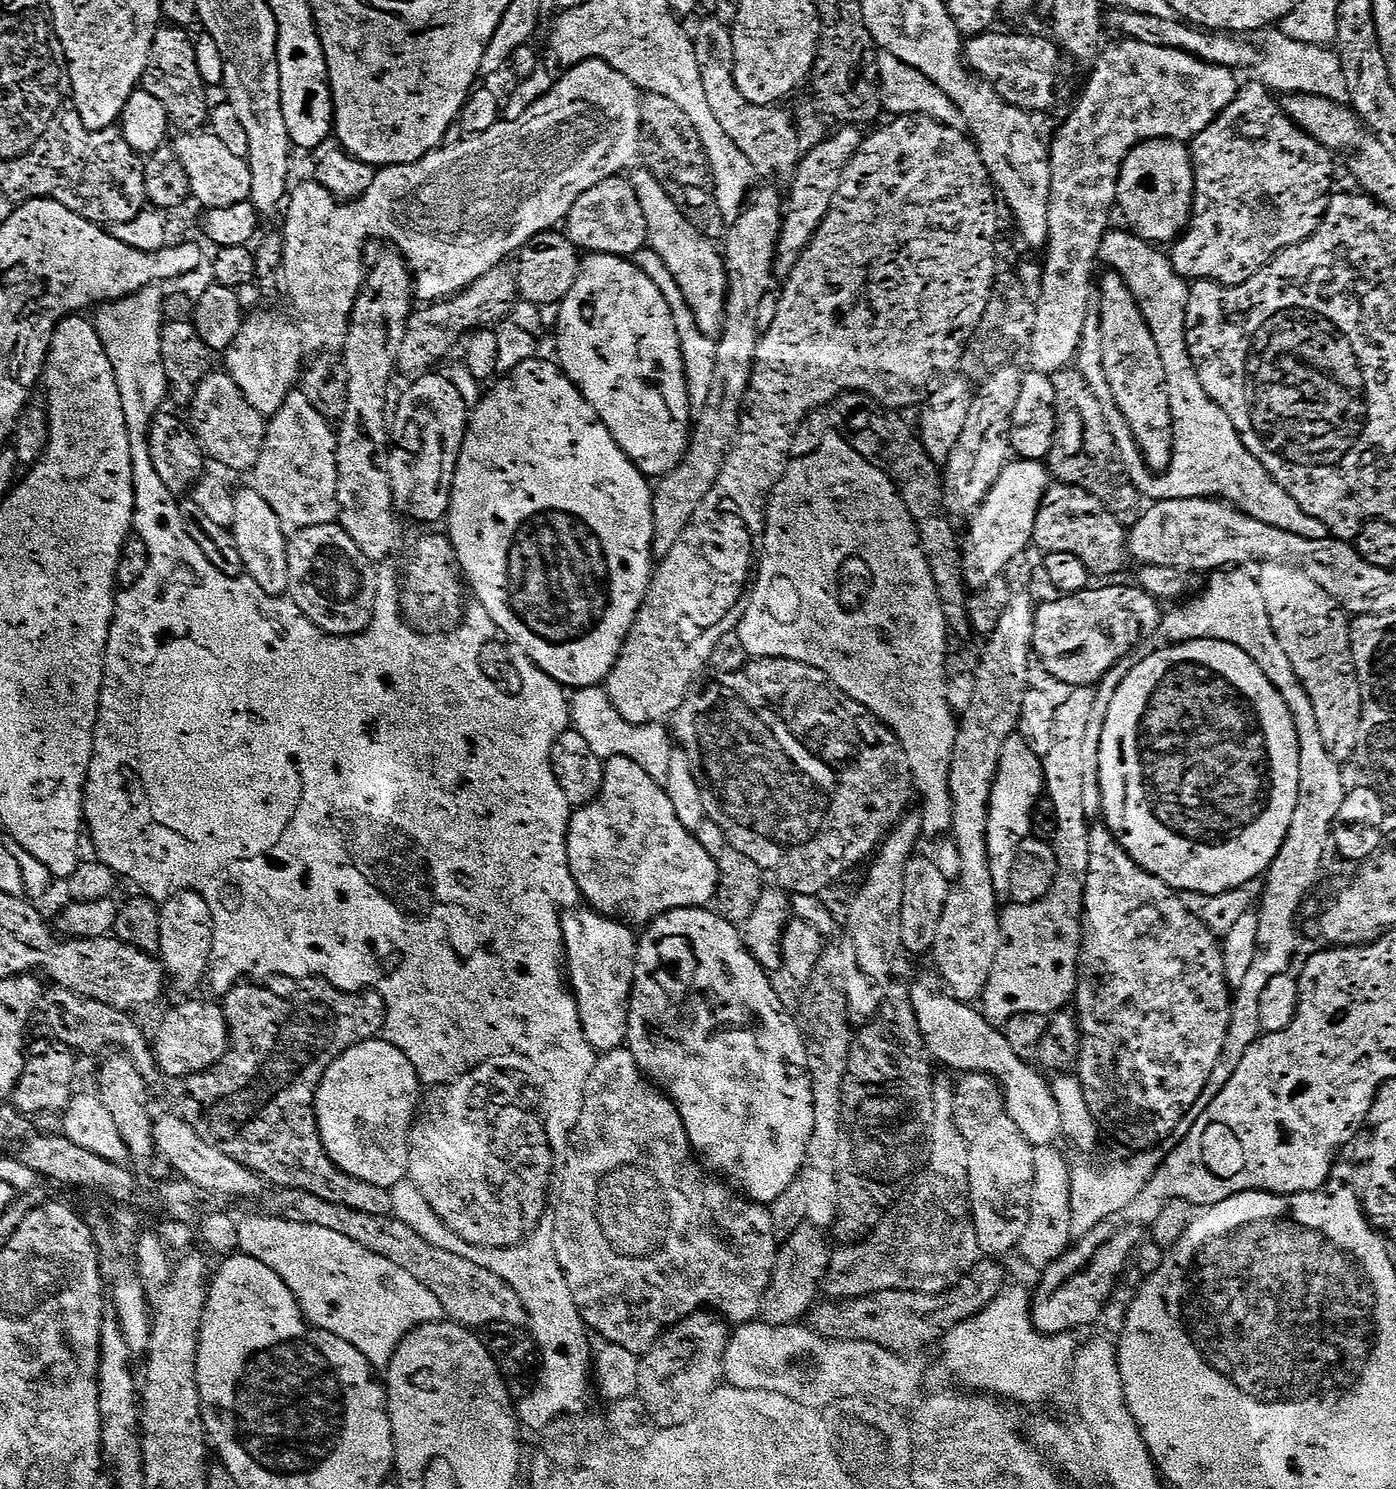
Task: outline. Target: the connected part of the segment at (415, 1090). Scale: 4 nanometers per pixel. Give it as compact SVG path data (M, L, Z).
M373 1038L370 1043L364 1044L364 1048L356 1048L356 1052L348 1052L348 1056L344 1056L344 1060L340 1060L340 1064L332 1068L332 1072L326 1073L328 1080L320 1080L324 1083L324 1092L319 1092L320 1122L378 1122L378 1126L412 1126L412 1121L416 1118L416 1109L420 1107L422 1099L420 1076L414 1070L410 1058L406 1058L406 1054L394 1047L387 1038Z

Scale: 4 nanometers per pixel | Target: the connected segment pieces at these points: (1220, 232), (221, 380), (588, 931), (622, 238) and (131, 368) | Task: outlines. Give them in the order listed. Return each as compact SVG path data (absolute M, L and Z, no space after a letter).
M1217 122L1206 130L1202 130L1199 136L1191 141L1190 151L1194 161L1194 171L1196 173L1196 190L1190 209L1190 219L1182 235L1171 245L1170 259L1174 270L1179 276L1184 277L1189 282L1197 280L1213 280L1216 284L1241 284L1249 280L1255 272L1265 271L1266 266L1271 265L1272 257L1277 252L1281 252L1295 244L1301 244L1316 231L1318 222L1302 222L1300 218L1266 218L1266 188L1274 188L1274 152L1282 148L1282 144L1290 138L1290 130L1278 132L1274 128L1274 122Z
M224 370L209 371L194 389L191 433L208 460L217 460L237 474L255 469L260 449L264 447L266 420L251 406L235 384L235 375Z
M580 906L577 912L565 911L560 917L560 929L564 932L562 956L566 961L566 980L576 1000L586 1042L597 1053L612 1052L628 1039L630 977L638 950L637 937L632 937L629 925L610 920L587 906Z
M615 175L598 182L592 189L586 190L568 212L567 219L562 224L562 231L581 253L632 258L640 247L648 244L642 206L638 206L638 198L631 183L622 179Z
M151 286L135 294L119 300L103 303L97 316L94 316L96 332L99 334L103 348L114 366L115 376L120 376L118 392L122 390L167 390L171 391L172 384L162 358L161 330L163 328L163 291Z

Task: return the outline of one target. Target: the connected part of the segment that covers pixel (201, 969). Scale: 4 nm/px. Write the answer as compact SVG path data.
M181 890L159 905L160 951L158 959L166 973L167 987L176 996L188 998L208 975L208 963L212 957L212 915L210 906L196 892Z

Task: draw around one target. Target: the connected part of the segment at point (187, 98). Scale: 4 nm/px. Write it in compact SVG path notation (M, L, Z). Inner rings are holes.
M168 24L162 27L159 27L159 30L155 34L155 40L152 44L152 53L151 53L151 63L153 67L164 74L170 81L167 82L164 92L161 93L161 99L165 106L166 111L169 115L169 121L171 125L179 133L183 135L188 135L190 133L201 131L209 121L210 113L210 103L206 98L206 93L208 93L208 88L204 84L200 70L197 64L197 56L195 54L195 41L192 36L189 36L190 33L187 29L183 27L176 27L174 25Z

